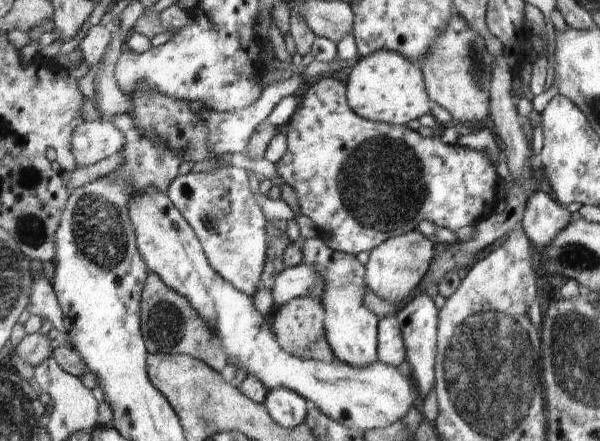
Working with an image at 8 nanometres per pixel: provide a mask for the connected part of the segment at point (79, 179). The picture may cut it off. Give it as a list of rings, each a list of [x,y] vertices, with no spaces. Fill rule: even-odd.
[[[123,149],[119,153],[113,153],[93,165],[79,167],[73,171],[64,172],[64,179],[66,179],[67,189],[76,189],[91,183],[103,176],[110,174],[118,165],[125,161],[123,157]]]

